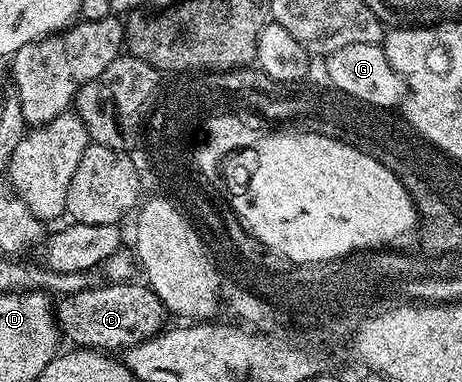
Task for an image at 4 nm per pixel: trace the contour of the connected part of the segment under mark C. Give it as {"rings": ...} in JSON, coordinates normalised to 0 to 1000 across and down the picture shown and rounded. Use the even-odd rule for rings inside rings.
{"rings":[[[216,738],[195,759],[136,777],[119,798],[121,843],[141,893],[210,916],[275,916],[340,880],[357,856],[355,793],[318,741]]]}

